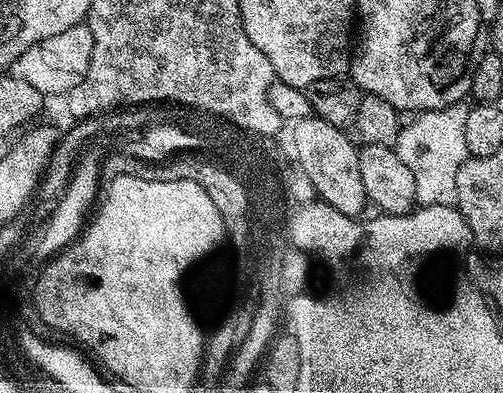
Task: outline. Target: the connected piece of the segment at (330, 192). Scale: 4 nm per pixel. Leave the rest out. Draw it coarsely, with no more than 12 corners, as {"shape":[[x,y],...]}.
{"shape":[[314,114],[293,147],[316,197],[362,217],[359,148]]}

